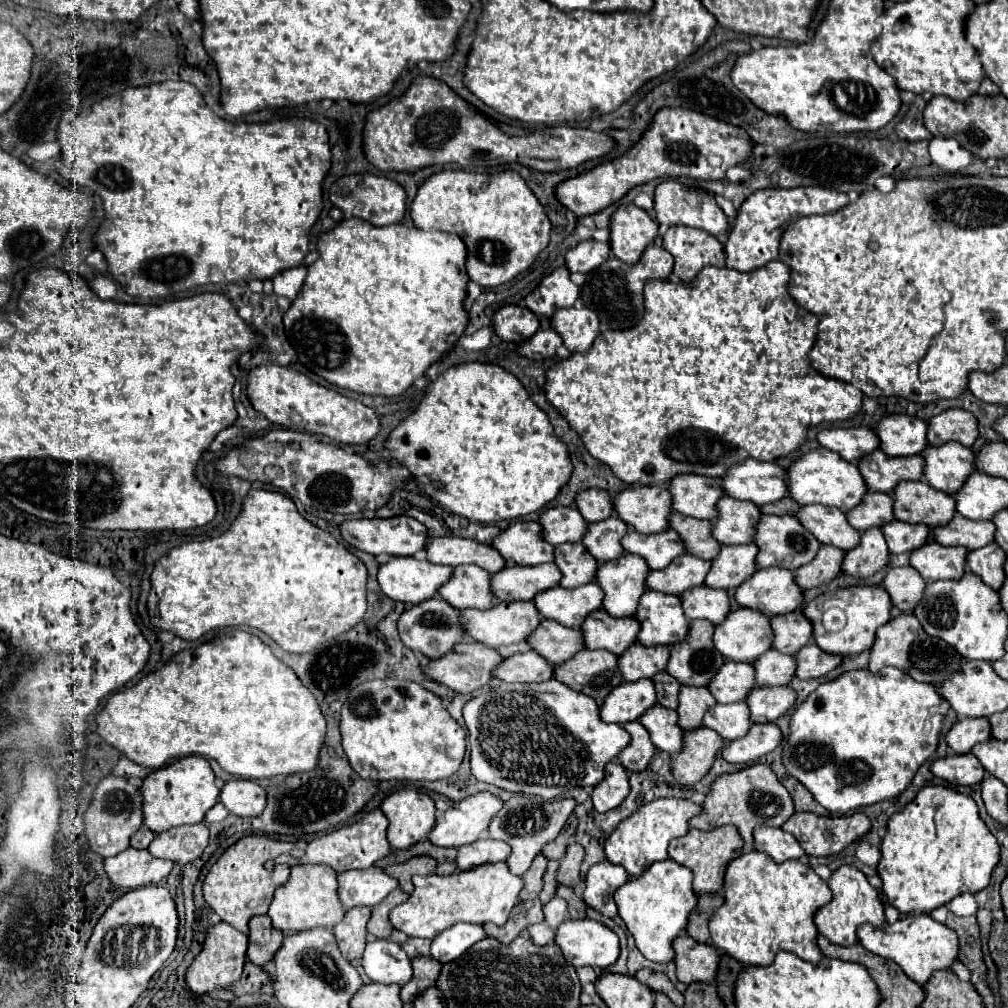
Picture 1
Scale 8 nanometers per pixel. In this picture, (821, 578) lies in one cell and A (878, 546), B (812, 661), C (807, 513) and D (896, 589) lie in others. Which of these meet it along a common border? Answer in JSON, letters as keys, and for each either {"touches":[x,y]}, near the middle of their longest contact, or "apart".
{"A":{"touches":[843,563]},"B":"apart","C":{"touches":[835,547]},"D":"apart"}

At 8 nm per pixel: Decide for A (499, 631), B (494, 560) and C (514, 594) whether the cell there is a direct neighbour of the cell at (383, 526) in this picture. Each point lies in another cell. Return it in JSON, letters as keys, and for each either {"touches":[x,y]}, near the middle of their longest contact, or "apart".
{"A":"apart","B":{"touches":[426,545]},"C":"apart"}

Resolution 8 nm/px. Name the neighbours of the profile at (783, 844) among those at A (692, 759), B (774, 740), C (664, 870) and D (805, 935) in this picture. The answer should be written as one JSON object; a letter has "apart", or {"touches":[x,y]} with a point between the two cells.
{"A":"apart","B":"apart","C":"apart","D":{"touches":[775,859]}}

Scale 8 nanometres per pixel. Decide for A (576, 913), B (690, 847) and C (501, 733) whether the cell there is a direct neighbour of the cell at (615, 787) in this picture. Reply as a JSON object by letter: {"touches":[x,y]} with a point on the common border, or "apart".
{"A":"apart","B":"apart","C":{"touches":[605,773]}}

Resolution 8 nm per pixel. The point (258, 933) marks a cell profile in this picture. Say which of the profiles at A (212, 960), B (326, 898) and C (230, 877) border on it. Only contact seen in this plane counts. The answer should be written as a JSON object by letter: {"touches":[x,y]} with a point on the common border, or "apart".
{"A":{"touches":[248,947]},"B":{"touches":[273,925]},"C":{"touches":[251,919]}}

